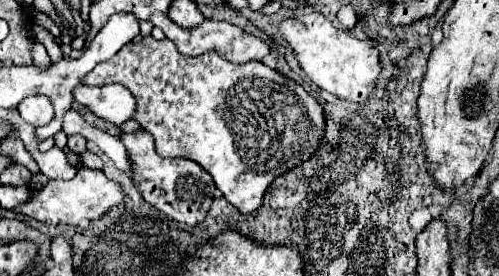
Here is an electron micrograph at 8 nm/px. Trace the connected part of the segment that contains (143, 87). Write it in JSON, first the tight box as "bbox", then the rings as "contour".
{"bbox":[83,36,323,214],"contour":[[[149,36],[137,44],[125,44],[117,56],[93,68],[93,72],[89,72],[83,82],[87,86],[125,86],[135,96],[133,120],[137,120],[141,128],[153,134],[157,154],[163,158],[181,156],[197,162],[205,172],[211,174],[223,198],[241,214],[255,212],[261,206],[269,182],[273,182],[285,170],[297,166],[297,162],[309,158],[307,154],[311,154],[311,148],[317,148],[323,138],[323,108],[317,104],[317,100],[297,82],[283,78],[275,68],[255,60],[233,64],[215,52],[183,56],[173,46],[173,42],[157,42]]]}

